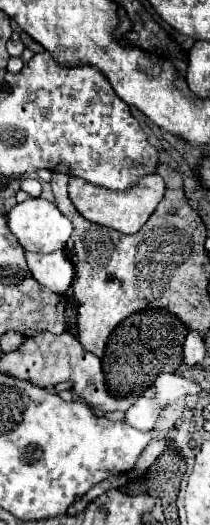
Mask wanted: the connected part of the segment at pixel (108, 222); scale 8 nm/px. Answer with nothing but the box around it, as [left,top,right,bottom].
[69,174,165,234]

